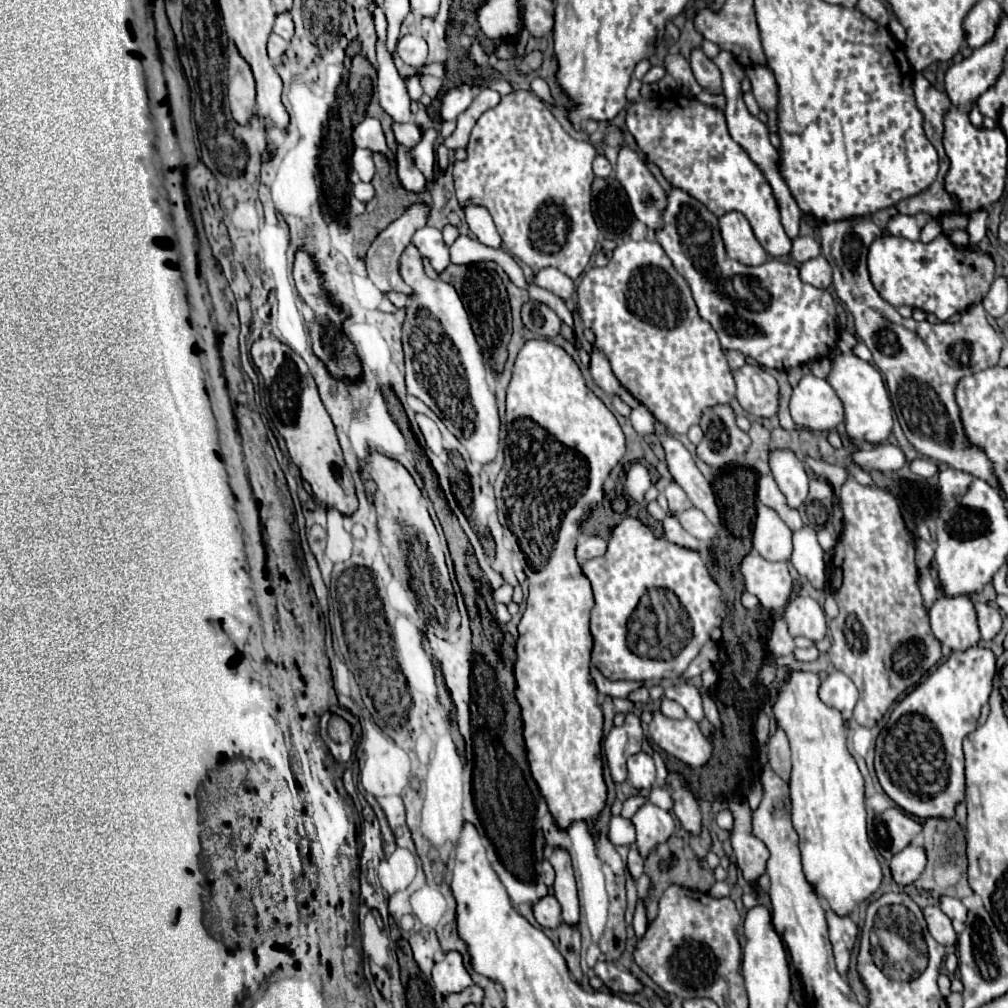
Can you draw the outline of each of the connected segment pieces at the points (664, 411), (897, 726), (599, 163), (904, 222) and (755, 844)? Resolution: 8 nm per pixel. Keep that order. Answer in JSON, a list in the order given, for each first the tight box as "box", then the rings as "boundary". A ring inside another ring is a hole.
[{"box":[577,240,735,436],"boundary":[[[641,240],[641,242],[627,242],[627,244],[621,244],[615,248],[613,252],[613,258],[609,260],[609,264],[605,268],[597,268],[593,266],[585,276],[583,280],[579,282],[577,286],[577,306],[579,306],[579,314],[581,314],[581,320],[585,324],[585,328],[589,328],[593,334],[595,334],[595,348],[599,352],[603,352],[611,364],[611,370],[613,374],[617,376],[617,380],[633,394],[635,400],[639,400],[659,422],[663,422],[669,430],[669,434],[677,436],[677,434],[687,434],[691,426],[699,424],[699,418],[701,418],[701,412],[709,406],[715,406],[715,404],[723,404],[723,402],[731,402],[731,398],[735,396],[735,382],[733,382],[733,374],[731,374],[731,368],[727,364],[727,358],[725,358],[725,350],[721,348],[719,344],[719,338],[713,330],[713,326],[709,326],[709,322],[705,322],[699,314],[697,314],[697,304],[693,300],[693,294],[689,290],[689,284],[685,282],[685,278],[673,268],[673,262],[671,258],[665,254],[665,250],[661,250],[661,244],[657,242],[649,242],[649,240]]]},{"box":[875,646,995,818],"boundary":[[[973,646],[965,652],[953,652],[947,662],[943,662],[923,684],[919,684],[911,694],[907,694],[891,712],[883,732],[885,742],[877,742],[875,770],[887,796],[905,812],[919,818],[929,818],[929,816],[953,818],[955,804],[965,798],[961,742],[977,726],[981,706],[987,704],[991,694],[993,676],[995,676],[995,654],[989,648]],[[935,728],[943,742],[943,754],[939,754],[939,746],[935,746]]]},{"box":[593,154,611,178],"boundary":[[[599,154],[593,160],[593,172],[595,172],[595,176],[601,176],[601,178],[607,178],[611,174],[611,164],[603,154]]]},{"box":[887,214,931,240],"boundary":[[[897,214],[889,220],[887,224],[887,232],[891,236],[903,236],[907,240],[917,240],[921,234],[921,228],[925,226],[925,222],[931,220],[929,214],[915,214],[915,216],[905,216],[905,214]]]},{"box":[731,800,769,884],"boundary":[[[731,800],[731,814],[733,814],[733,830],[731,830],[731,846],[737,858],[737,866],[743,872],[743,878],[751,884],[765,872],[765,864],[769,858],[767,846],[753,836],[753,810],[747,802]]]}]

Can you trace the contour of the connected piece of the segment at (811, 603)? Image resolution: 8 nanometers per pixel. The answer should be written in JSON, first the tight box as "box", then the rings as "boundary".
{"box":[785,584,827,642],"boundary":[[[804,584],[795,598],[789,600],[787,608],[785,608],[785,622],[789,626],[789,634],[795,636],[805,636],[811,638],[813,642],[823,640],[825,632],[827,632],[827,624],[825,624],[825,614],[823,608],[814,599],[814,588],[809,584]]]}

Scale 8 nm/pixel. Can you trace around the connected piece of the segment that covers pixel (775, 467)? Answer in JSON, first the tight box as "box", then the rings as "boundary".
{"box":[769,448,809,508],"boundary":[[[777,448],[769,452],[769,468],[771,474],[787,498],[791,508],[799,508],[807,498],[809,476],[805,474],[803,462],[789,448]]]}

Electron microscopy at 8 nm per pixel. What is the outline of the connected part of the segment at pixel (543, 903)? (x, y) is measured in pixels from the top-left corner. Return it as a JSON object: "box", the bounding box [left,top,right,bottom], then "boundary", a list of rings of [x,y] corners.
{"box":[533,894,561,928],"boundary":[[[553,894],[539,898],[539,902],[533,906],[533,914],[543,928],[557,928],[561,922],[561,906]]]}

